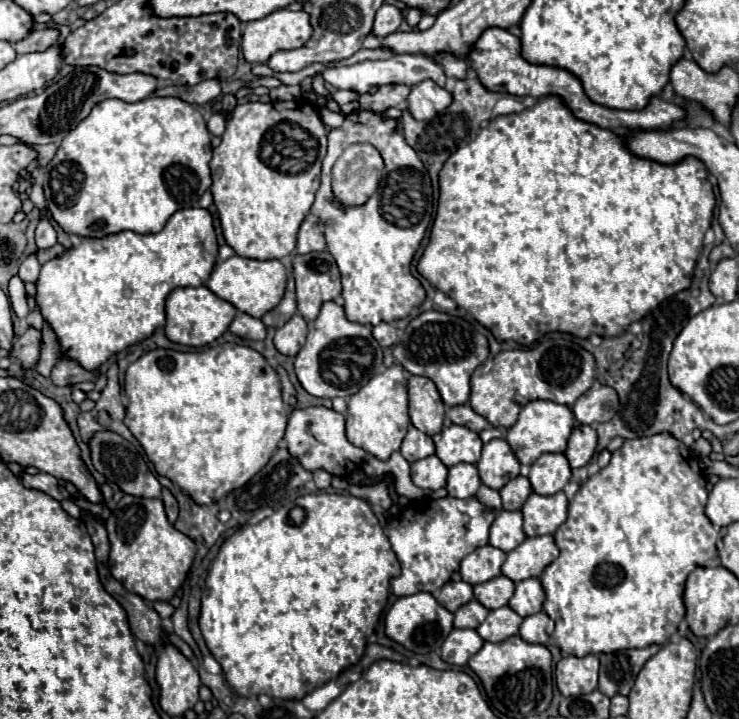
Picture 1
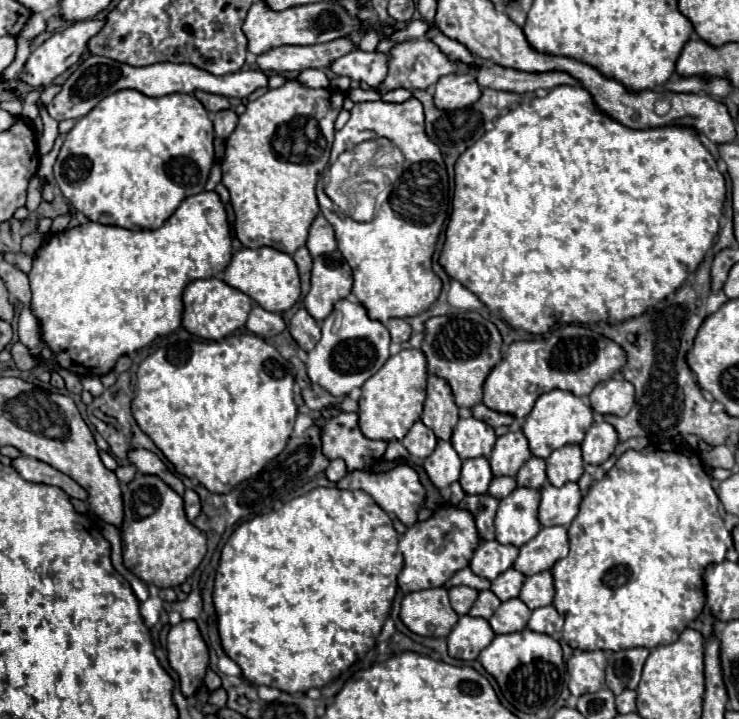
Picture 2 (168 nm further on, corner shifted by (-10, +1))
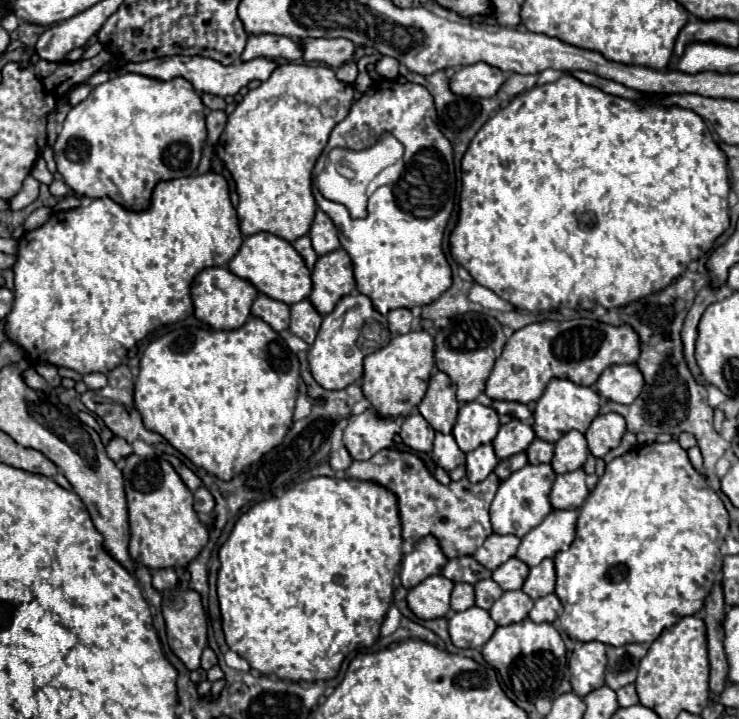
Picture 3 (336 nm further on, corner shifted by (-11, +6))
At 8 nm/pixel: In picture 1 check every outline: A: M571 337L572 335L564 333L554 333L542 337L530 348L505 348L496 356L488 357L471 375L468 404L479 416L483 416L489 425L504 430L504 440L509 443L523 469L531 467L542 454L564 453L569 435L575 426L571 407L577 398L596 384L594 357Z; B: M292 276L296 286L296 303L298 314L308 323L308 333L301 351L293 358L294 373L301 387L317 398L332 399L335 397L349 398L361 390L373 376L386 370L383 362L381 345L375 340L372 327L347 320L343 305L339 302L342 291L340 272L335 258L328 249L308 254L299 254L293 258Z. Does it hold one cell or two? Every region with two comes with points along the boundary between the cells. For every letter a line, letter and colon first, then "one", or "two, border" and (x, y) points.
A: two, border (570, 407), (547, 399), (529, 401), (520, 410), (516, 420), (504, 430)
B: two, border (338, 300), (326, 301), (320, 307), (316, 317), (308, 323)

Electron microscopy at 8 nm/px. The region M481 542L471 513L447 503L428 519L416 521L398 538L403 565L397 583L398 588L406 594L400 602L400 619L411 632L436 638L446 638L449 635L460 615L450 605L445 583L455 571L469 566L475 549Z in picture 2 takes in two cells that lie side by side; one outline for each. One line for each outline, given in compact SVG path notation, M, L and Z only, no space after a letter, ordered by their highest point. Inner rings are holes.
M444 503L431 517L416 521L398 538L398 550L403 557L402 569L397 577L398 588L409 594L445 586L455 571L469 566L481 542L471 513L458 509L455 504Z
M431 587L404 596L400 619L417 635L446 638L459 620L450 605L446 587Z

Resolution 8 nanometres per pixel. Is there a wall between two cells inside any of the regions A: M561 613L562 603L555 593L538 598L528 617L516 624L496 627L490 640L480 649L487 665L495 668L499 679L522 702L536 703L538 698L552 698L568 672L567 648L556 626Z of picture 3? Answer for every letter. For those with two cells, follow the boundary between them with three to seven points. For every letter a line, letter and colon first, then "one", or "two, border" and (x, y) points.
A: two, border (528, 617), (537, 623), (546, 621), (555, 624)

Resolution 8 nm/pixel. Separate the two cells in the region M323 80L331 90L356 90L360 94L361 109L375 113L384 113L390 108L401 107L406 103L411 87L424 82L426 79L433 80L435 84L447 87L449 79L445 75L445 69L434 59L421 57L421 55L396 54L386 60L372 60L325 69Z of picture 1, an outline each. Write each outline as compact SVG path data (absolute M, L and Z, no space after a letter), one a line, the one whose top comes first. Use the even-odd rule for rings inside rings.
M396 54L386 60L372 60L352 64L352 66L341 66L325 69L323 80L331 90L356 90L360 95L372 93L378 86L383 85L405 85L408 88L424 82L426 79L433 80L435 84L447 87L449 79L445 75L445 69L434 59L421 57L421 55Z
M405 85L378 86L372 93L360 95L361 109L375 113L384 113L390 108L401 107L406 103L411 88Z

